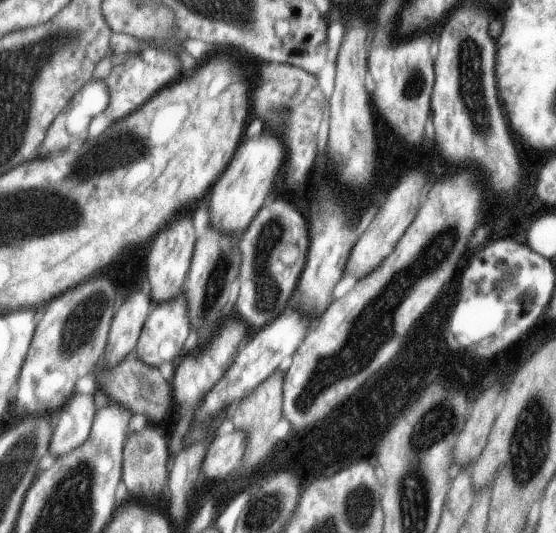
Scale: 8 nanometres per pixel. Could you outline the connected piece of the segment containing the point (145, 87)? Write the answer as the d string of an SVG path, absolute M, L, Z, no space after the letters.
M146 49L142 53L128 54L115 59L115 66L107 80L112 91L112 101L105 114L115 123L124 120L124 113L130 113L136 107L142 107L152 96L163 91L178 75L178 61L172 51L164 49Z

